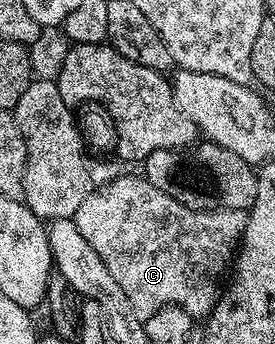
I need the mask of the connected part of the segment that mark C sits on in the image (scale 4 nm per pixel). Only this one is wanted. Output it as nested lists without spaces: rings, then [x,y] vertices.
[[[126,173],[99,186],[72,216],[76,229],[80,229],[84,241],[88,241],[88,245],[92,245],[92,249],[100,255],[100,261],[104,261],[108,273],[112,273],[116,285],[124,289],[124,297],[128,297],[130,310],[139,317],[151,315],[165,307],[179,307],[192,317],[209,316],[220,294],[220,287],[214,284],[214,279],[227,274],[228,264],[235,258],[241,244],[246,217],[246,211],[236,209],[215,207],[197,211],[185,207],[183,203],[164,193],[164,189],[152,186],[141,174]]]

